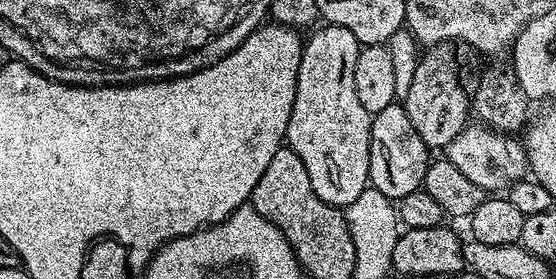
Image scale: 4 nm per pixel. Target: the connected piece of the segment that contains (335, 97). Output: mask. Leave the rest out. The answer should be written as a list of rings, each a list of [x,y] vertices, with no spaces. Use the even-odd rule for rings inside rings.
[[[324,24],[322,28],[316,28],[303,46],[301,67],[297,71],[297,95],[293,99],[285,141],[301,159],[301,163],[305,163],[305,171],[309,171],[309,183],[313,183],[313,191],[317,191],[319,198],[330,205],[346,207],[367,189],[371,180],[369,143],[372,114],[361,107],[353,84],[353,71],[357,67],[357,55],[361,48],[360,38],[355,37],[353,31],[345,31],[345,27]]]

